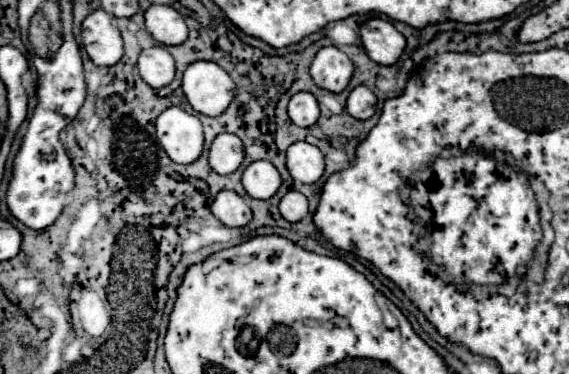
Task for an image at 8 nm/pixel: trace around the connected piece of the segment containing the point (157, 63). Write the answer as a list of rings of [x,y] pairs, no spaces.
[[[154,45],[142,49],[138,57],[138,71],[150,87],[164,87],[174,79],[174,59],[164,47]]]

